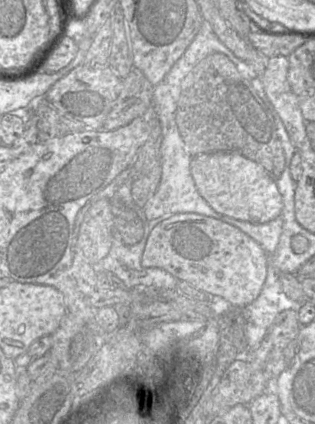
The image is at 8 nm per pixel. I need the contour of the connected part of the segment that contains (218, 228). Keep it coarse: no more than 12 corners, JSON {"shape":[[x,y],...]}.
{"shape":[[196,213],[149,232],[144,267],[245,308],[269,255]]}

